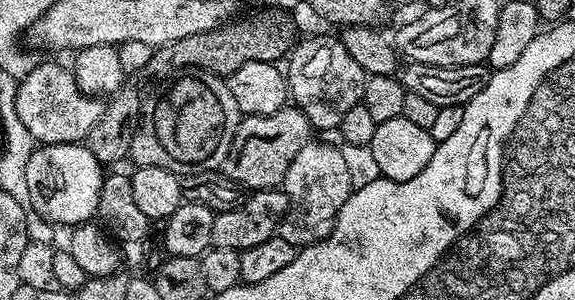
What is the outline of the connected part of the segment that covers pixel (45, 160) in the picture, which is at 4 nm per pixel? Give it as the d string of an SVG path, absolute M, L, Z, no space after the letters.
M74 142L37 145L27 161L26 177L32 209L48 223L60 228L75 228L81 223L91 223L97 217L106 170L87 145Z

